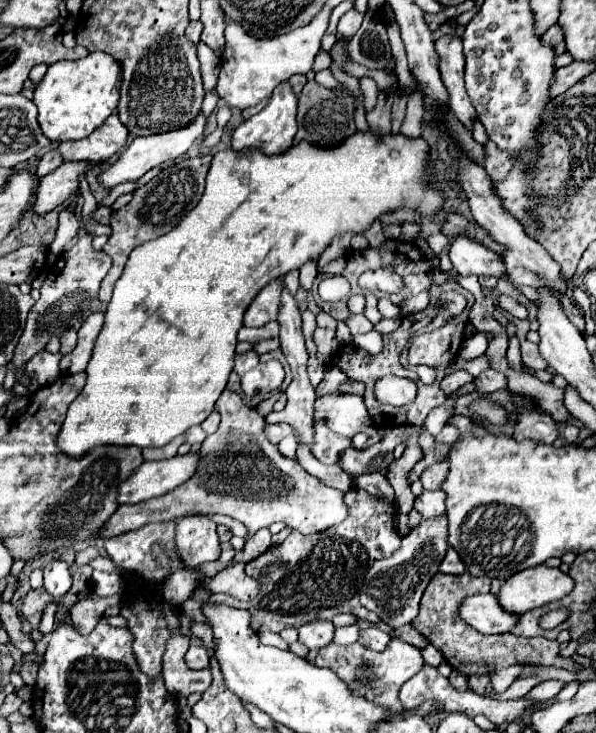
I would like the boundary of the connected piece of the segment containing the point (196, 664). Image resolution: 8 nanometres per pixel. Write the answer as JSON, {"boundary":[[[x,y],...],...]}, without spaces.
{"boundary":[[[189,647],[187,655],[185,655],[185,663],[189,669],[205,669],[209,667],[209,655],[205,647]]]}

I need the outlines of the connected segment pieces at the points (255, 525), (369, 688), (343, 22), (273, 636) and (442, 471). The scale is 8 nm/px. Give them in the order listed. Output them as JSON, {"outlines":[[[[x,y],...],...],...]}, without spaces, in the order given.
{"outlines":[[[[225,389],[215,403],[215,411],[221,415],[221,425],[203,441],[203,463],[197,473],[185,485],[157,499],[149,499],[141,505],[119,505],[101,529],[101,537],[121,535],[141,529],[151,521],[171,521],[187,513],[229,515],[247,527],[245,539],[251,539],[259,529],[275,521],[283,521],[299,533],[311,535],[339,525],[347,517],[349,507],[345,493],[307,473],[299,461],[285,457],[277,445],[265,437],[265,419],[255,409],[243,405],[237,393]]],[[[391,639],[385,651],[371,651],[359,643],[351,645],[331,643],[319,649],[315,665],[335,671],[337,677],[341,677],[341,681],[345,681],[345,685],[349,685],[349,689],[357,693],[357,697],[365,697],[367,701],[373,701],[375,705],[381,705],[391,713],[403,713],[403,707],[399,707],[399,689],[409,677],[417,675],[423,669],[425,661],[423,651],[419,647],[409,645],[401,639]]],[[[349,9],[349,11],[339,19],[337,33],[343,35],[343,37],[353,37],[353,33],[361,27],[361,21],[363,21],[363,15],[357,13],[355,9]]],[[[263,631],[263,633],[259,633],[259,637],[261,637],[261,643],[265,643],[265,645],[273,645],[273,647],[279,647],[279,649],[289,649],[289,645],[281,639],[279,633]]],[[[448,461],[436,463],[428,467],[420,476],[422,487],[430,491],[439,489],[447,476],[448,470]]]]}

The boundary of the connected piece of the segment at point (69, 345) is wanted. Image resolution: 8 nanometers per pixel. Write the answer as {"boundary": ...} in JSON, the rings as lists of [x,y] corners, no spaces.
{"boundary":[[[69,329],[61,335],[61,353],[67,355],[75,349],[75,343],[77,343],[77,331],[75,329]]]}

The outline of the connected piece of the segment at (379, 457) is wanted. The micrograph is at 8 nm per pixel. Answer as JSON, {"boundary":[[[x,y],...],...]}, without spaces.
{"boundary":[[[395,427],[383,441],[367,447],[367,449],[345,449],[339,455],[339,465],[343,471],[347,471],[351,477],[363,475],[363,473],[373,473],[373,471],[385,471],[389,463],[393,461],[393,447],[403,443],[407,431],[417,431],[419,427]]]}

